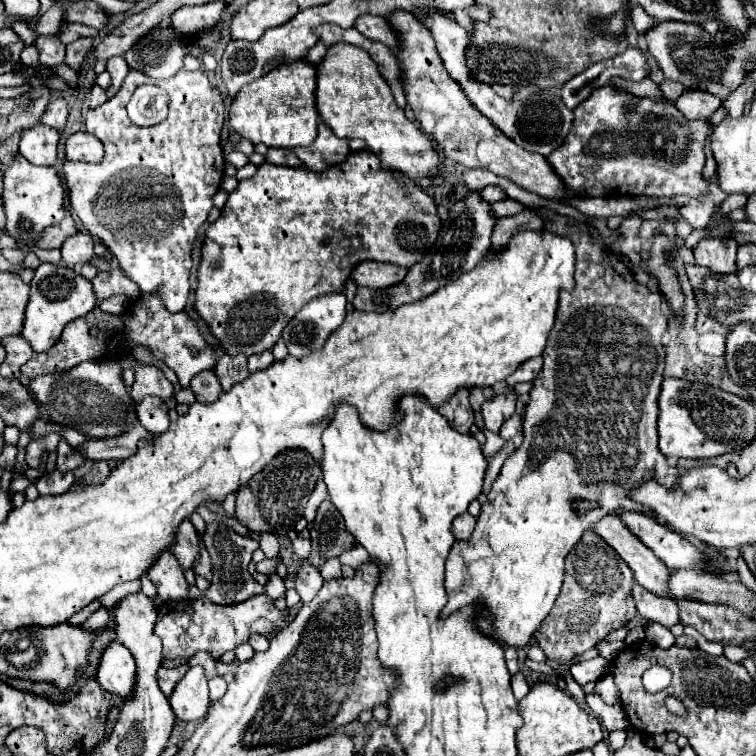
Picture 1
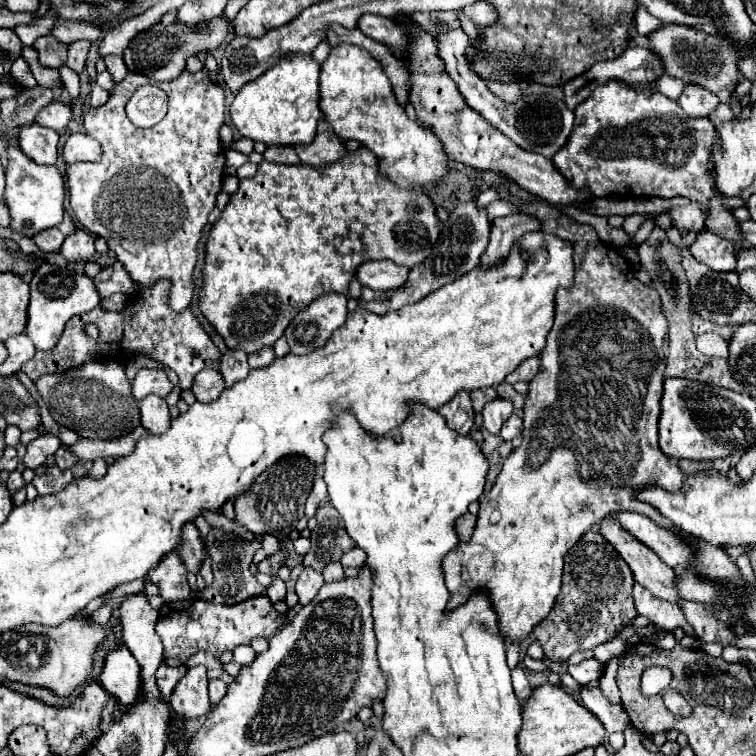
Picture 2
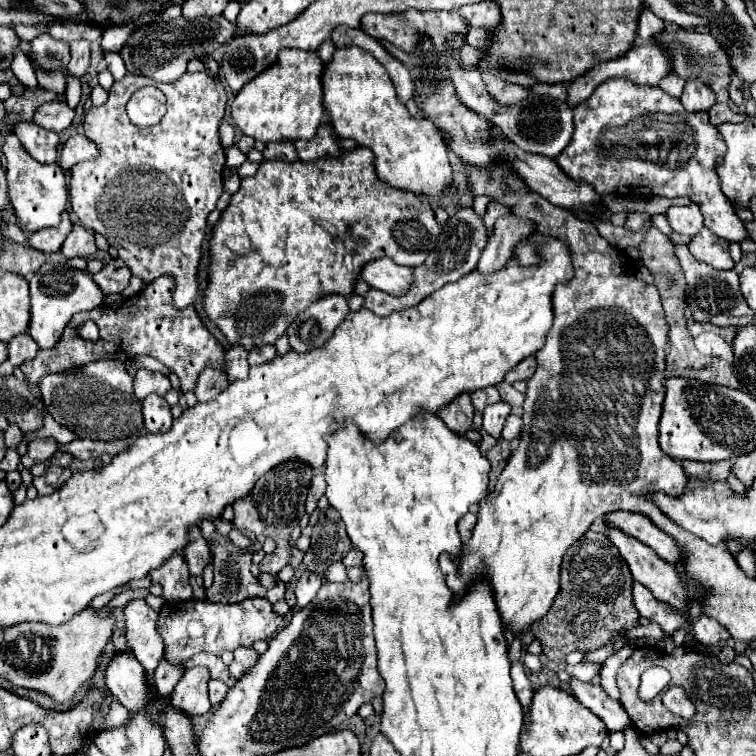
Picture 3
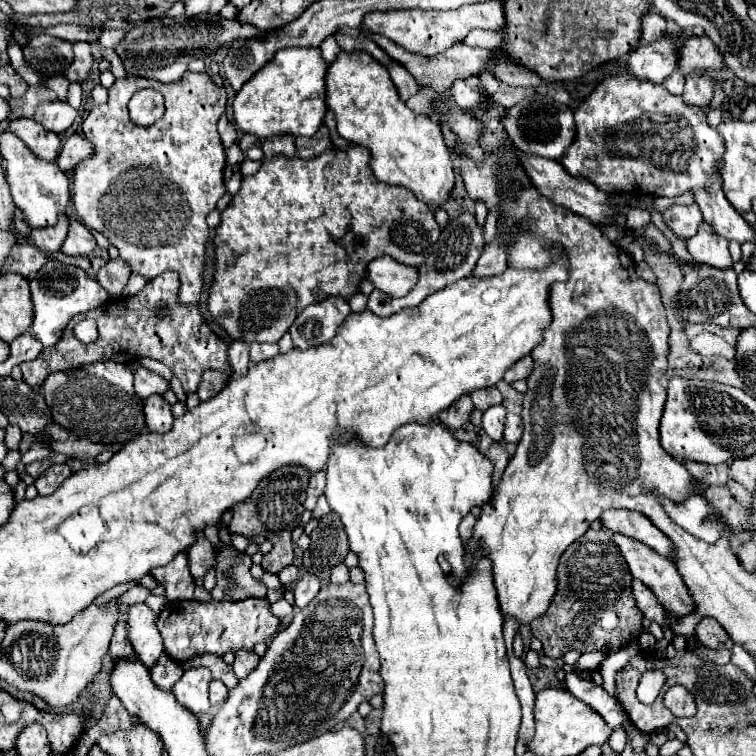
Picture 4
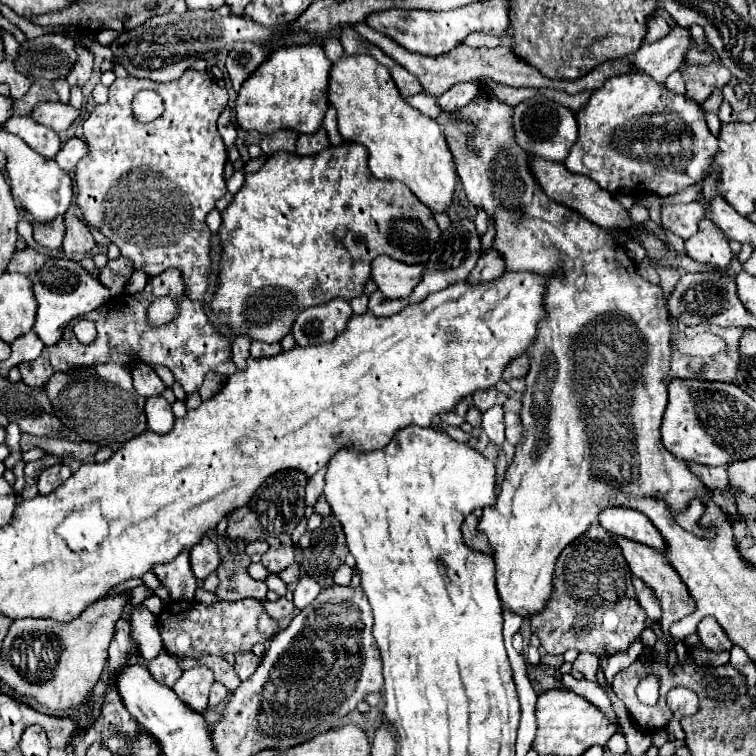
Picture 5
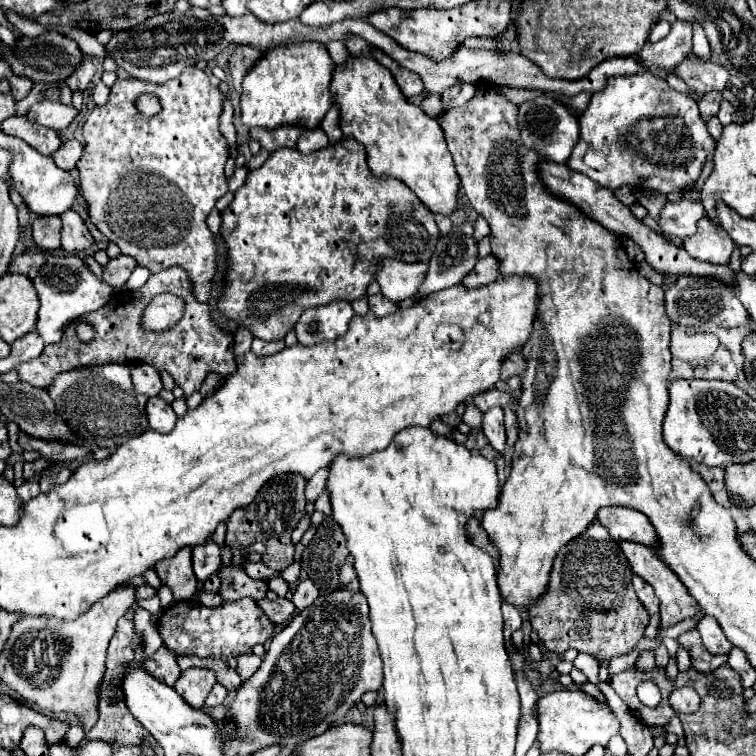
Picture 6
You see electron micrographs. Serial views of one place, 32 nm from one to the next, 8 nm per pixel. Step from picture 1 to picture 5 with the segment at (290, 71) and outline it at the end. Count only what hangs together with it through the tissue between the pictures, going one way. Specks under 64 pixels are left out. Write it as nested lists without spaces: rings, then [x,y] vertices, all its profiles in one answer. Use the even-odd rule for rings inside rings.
[[[310,44],[308,48],[278,48],[272,52],[272,60],[262,64],[256,70],[256,76],[250,76],[244,82],[244,88],[238,92],[236,98],[236,122],[246,132],[260,132],[272,134],[276,130],[296,130],[298,134],[314,134],[328,110],[328,68],[332,62],[324,56],[320,44]]]

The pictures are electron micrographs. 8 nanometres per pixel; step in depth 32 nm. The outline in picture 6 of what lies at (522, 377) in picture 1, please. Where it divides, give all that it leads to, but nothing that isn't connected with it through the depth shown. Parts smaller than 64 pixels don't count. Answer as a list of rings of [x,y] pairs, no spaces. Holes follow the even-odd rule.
[[[512,354],[502,364],[502,380],[508,380],[510,376],[520,376],[526,370],[526,358],[522,354]]]

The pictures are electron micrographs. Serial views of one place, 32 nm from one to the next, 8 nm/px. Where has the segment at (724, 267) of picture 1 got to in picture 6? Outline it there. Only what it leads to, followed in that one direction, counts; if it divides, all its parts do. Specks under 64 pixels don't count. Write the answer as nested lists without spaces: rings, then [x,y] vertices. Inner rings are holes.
[[[704,216],[698,224],[698,232],[684,240],[684,250],[700,262],[726,266],[734,252],[734,242],[722,228]]]

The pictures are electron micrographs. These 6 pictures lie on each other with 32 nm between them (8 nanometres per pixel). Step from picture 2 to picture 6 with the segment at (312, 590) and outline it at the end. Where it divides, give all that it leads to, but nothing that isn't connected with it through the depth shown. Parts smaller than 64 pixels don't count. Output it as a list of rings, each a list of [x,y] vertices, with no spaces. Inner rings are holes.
[[[302,578],[298,580],[296,588],[294,588],[294,596],[292,596],[292,602],[298,610],[304,610],[308,606],[312,606],[312,602],[318,598],[320,590],[316,584],[312,584],[310,578]]]

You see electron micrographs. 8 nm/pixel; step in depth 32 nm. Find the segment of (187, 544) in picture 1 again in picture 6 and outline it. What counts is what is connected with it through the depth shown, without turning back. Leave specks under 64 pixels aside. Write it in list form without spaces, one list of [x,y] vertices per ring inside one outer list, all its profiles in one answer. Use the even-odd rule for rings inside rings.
[[[212,540],[192,548],[192,566],[194,566],[194,574],[200,582],[204,582],[210,574],[214,574],[220,568],[220,564],[222,564],[220,548]]]

